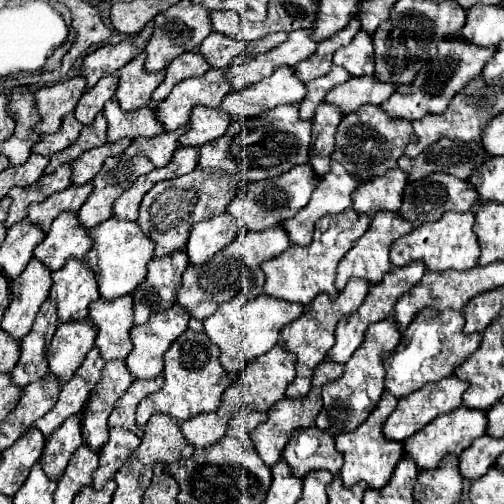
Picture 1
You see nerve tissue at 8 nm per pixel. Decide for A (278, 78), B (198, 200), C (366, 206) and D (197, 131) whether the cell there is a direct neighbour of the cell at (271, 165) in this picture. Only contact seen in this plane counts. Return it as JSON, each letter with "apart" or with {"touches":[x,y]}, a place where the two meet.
{"A":{"touches":[276,107]},"B":{"touches":[218,170]},"C":"apart","D":{"touches":[215,139]}}

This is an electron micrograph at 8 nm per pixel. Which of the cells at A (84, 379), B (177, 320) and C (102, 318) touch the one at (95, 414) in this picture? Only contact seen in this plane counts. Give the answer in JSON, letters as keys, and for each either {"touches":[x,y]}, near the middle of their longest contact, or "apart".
{"A":{"touches":[94,387]},"B":{"touches":[128,371]},"C":{"touches":[115,359]}}

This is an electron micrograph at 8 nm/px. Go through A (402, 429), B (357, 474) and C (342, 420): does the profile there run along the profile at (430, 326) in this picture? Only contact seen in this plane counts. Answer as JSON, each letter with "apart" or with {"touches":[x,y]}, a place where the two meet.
{"A":{"touches":[424,385]},"B":{"touches":[391,394]},"C":{"touches":[384,359]}}

